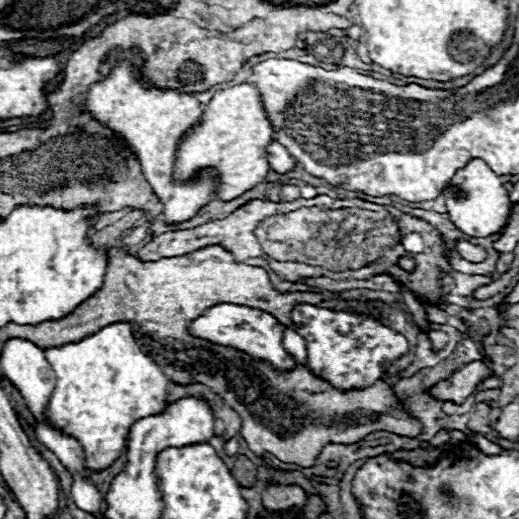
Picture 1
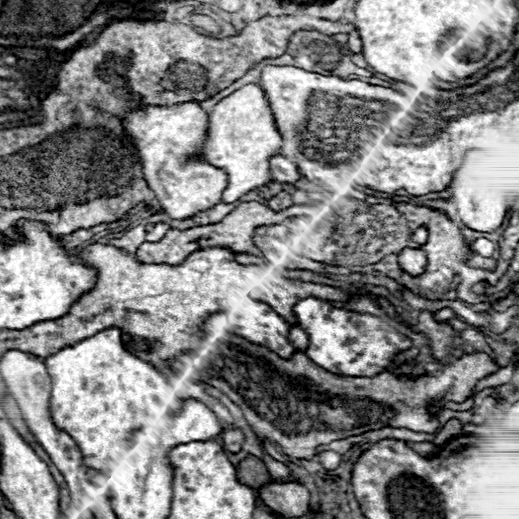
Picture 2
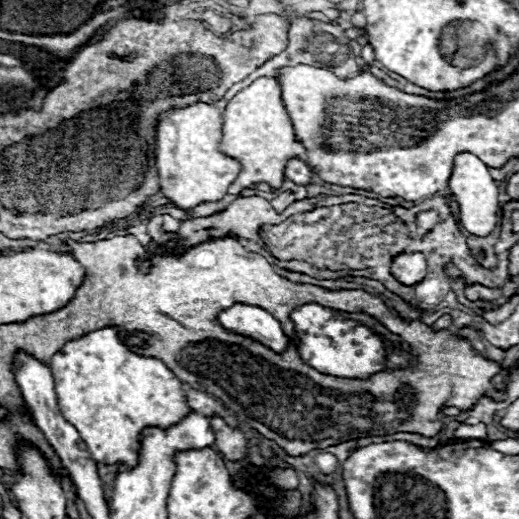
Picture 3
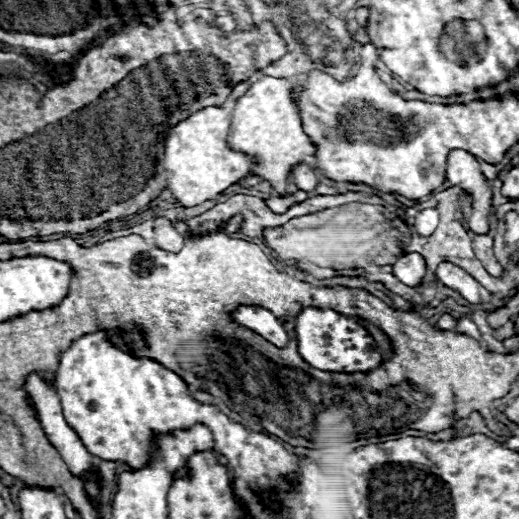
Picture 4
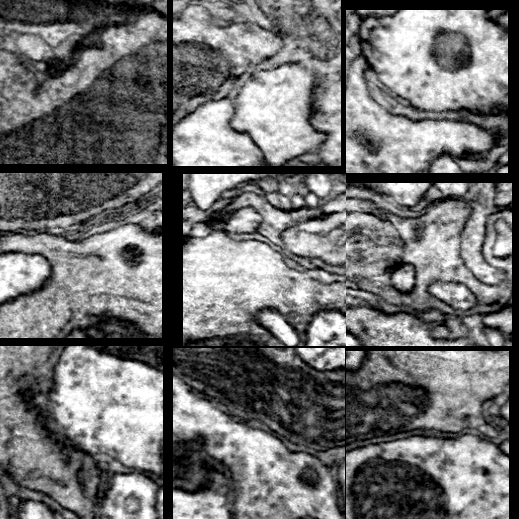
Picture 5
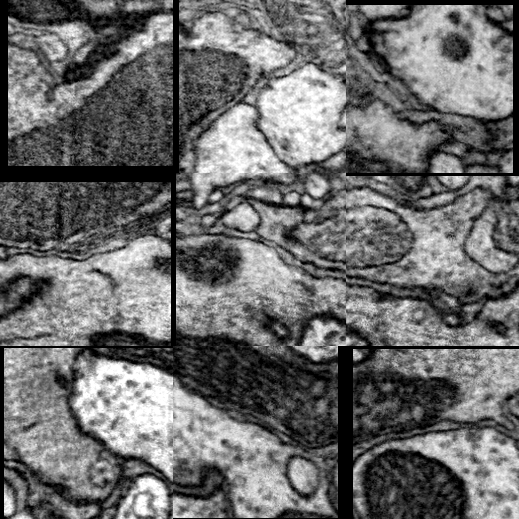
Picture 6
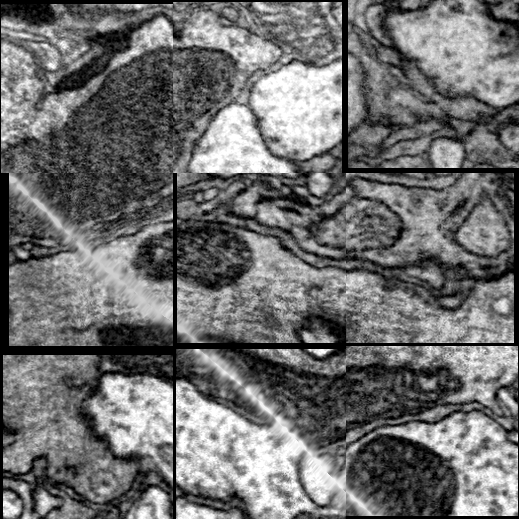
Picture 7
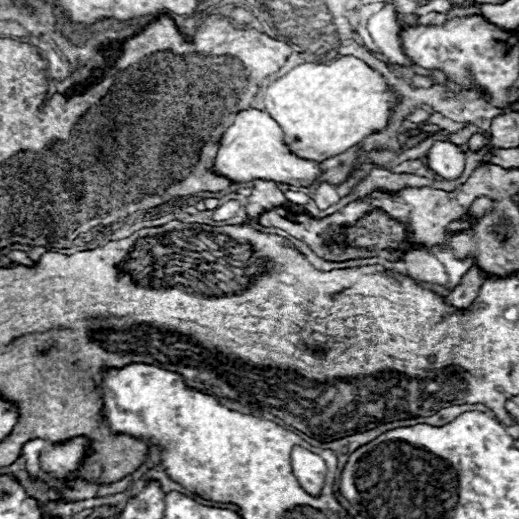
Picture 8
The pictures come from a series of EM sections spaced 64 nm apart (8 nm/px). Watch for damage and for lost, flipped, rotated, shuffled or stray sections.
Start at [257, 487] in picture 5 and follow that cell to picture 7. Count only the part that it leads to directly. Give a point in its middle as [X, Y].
[208, 450]

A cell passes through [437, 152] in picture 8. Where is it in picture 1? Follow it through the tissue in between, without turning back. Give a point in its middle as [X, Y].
[479, 205]

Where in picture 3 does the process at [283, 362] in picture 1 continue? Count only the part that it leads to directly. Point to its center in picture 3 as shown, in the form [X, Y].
[250, 320]

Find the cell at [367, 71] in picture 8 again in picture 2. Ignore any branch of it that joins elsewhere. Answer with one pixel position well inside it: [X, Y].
[242, 138]

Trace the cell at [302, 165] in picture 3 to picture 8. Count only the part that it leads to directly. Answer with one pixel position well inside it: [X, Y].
[327, 196]

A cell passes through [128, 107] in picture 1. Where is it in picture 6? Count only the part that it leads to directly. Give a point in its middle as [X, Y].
[235, 150]

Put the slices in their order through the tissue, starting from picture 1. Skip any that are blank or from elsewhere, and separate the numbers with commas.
1, 2, 3, 4, 5, 6, 7, 8

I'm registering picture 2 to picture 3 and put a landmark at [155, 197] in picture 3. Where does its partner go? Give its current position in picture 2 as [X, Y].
[150, 202]

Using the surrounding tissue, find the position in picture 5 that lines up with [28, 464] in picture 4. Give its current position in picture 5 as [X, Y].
[18, 464]

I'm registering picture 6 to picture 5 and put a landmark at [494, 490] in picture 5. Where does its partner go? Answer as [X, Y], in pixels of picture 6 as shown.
[511, 488]

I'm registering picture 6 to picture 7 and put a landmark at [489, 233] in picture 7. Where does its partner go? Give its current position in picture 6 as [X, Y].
[498, 242]

